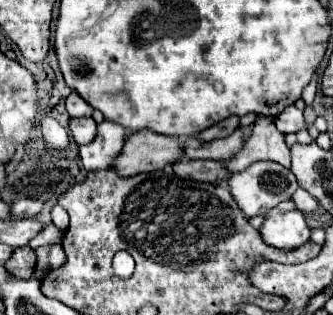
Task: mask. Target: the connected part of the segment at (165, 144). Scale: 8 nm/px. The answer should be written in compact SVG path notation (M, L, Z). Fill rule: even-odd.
M144 129L134 131L126 137L122 151L112 161L112 167L118 175L130 177L144 171L164 169L182 155L184 151L178 137L166 137L152 133L150 129Z

